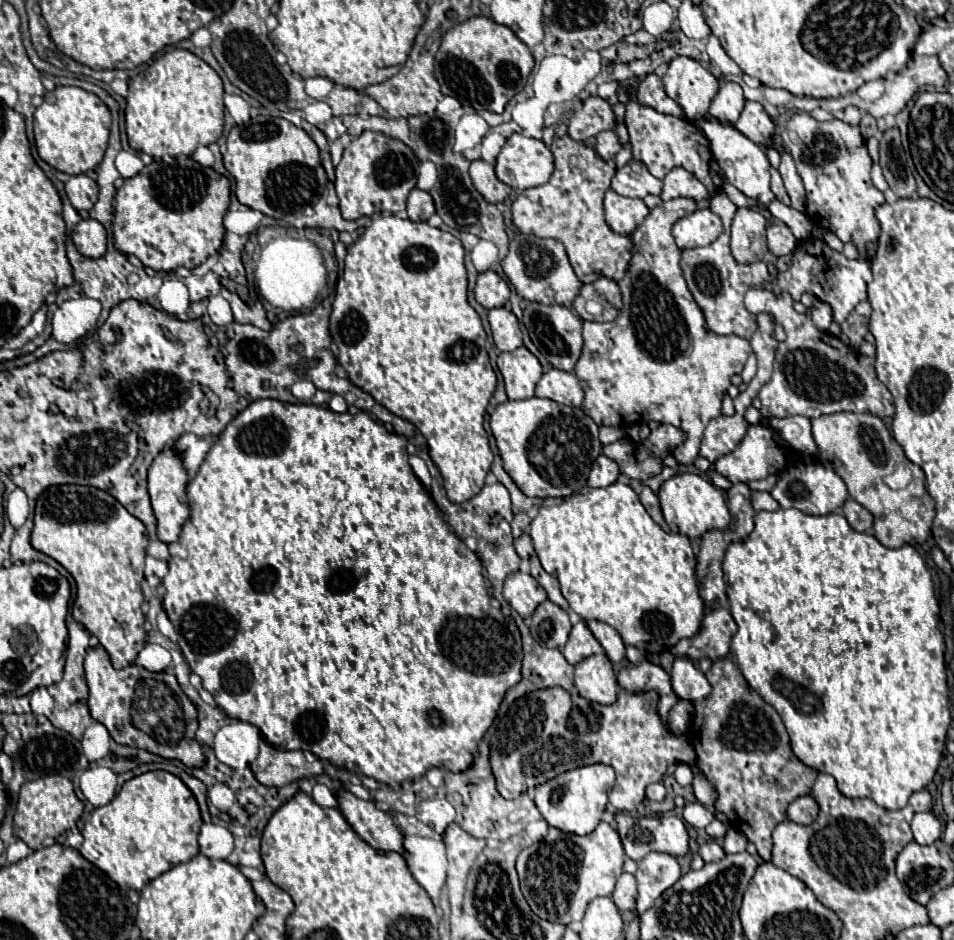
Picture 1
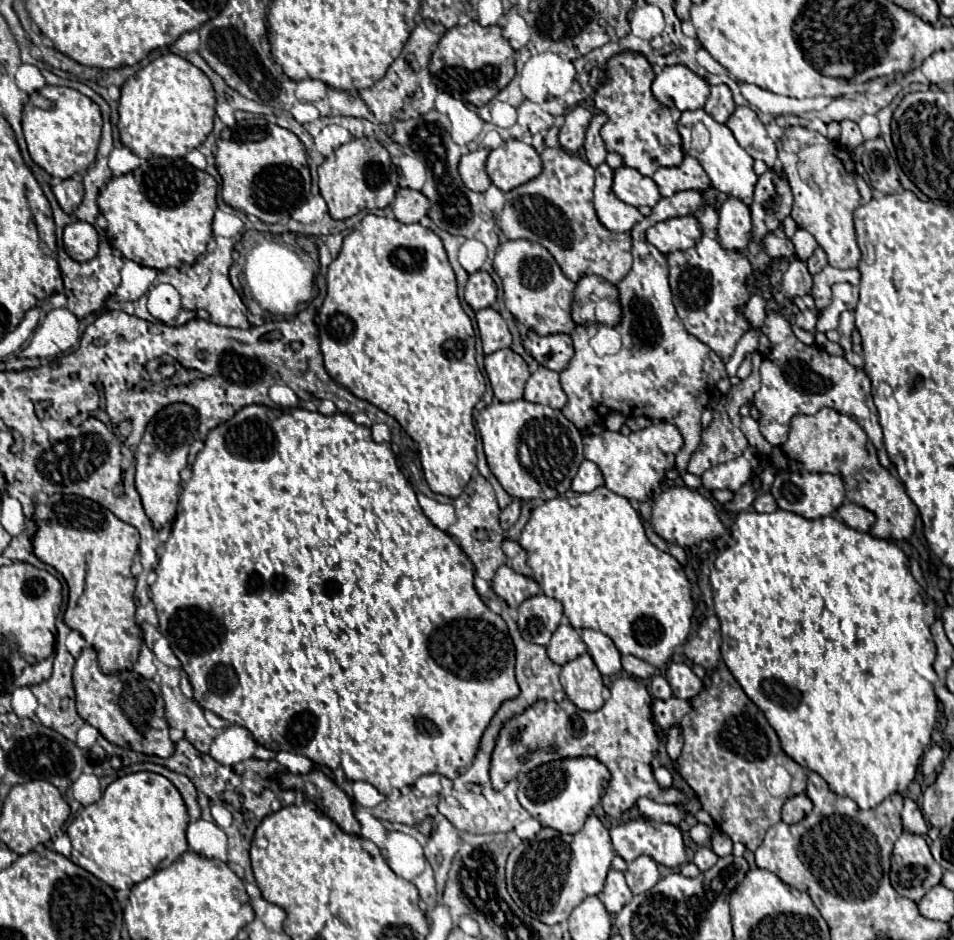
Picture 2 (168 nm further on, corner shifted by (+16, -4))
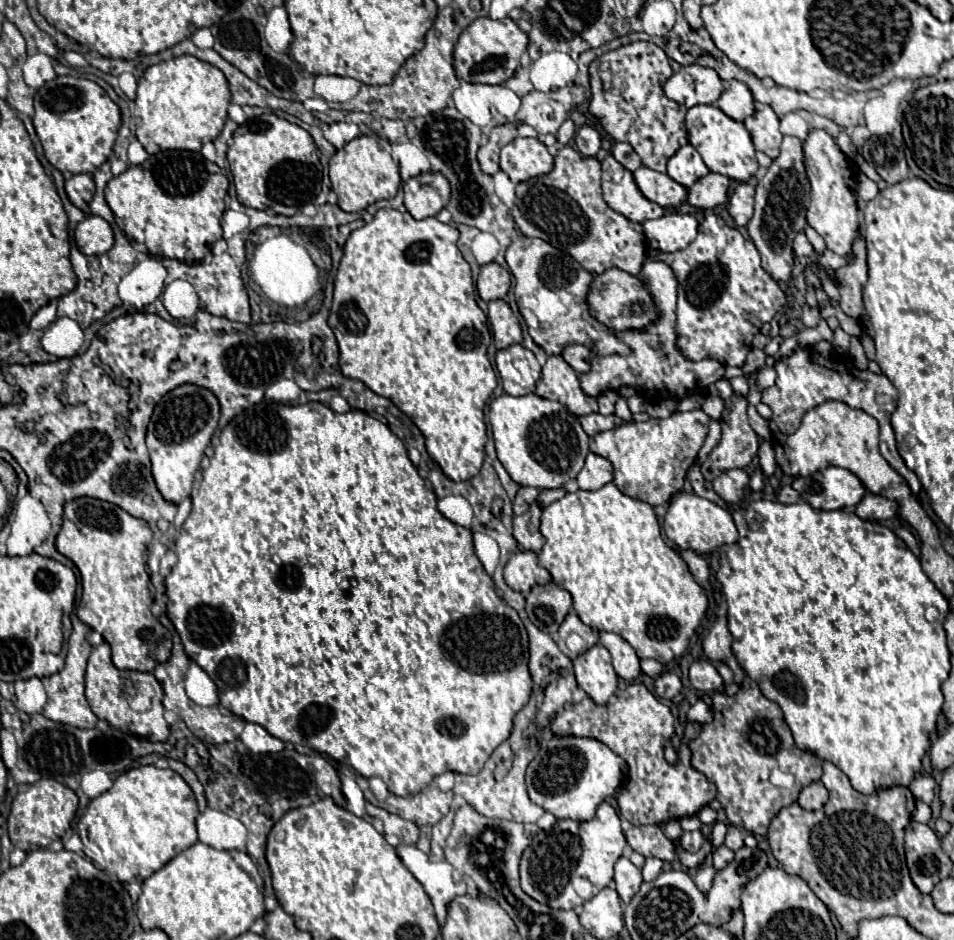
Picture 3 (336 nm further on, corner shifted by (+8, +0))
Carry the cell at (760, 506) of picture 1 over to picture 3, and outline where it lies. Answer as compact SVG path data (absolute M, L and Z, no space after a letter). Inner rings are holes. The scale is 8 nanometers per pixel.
M786 485L778 493L778 501L780 503L798 503L800 501L800 493L796 493L796 489L792 489L790 485Z

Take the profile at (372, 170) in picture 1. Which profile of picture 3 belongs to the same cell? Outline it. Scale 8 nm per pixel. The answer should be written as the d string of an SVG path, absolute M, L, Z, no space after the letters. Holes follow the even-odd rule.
M362 135L352 139L330 159L330 181L332 191L338 195L340 209L352 213L362 211L380 199L392 199L400 187L400 173L396 161L390 155L390 145L384 143L382 149L376 137Z

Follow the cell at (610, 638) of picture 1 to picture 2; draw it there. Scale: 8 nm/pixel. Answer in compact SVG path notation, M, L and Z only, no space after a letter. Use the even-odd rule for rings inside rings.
M582 629L580 637L588 645L588 653L602 675L616 675L622 671L620 653L608 635L594 629Z

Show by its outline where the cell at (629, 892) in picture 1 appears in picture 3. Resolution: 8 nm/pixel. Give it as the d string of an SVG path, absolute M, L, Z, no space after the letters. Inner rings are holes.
M622 855L614 867L614 881L616 881L616 891L620 899L624 903L630 903L630 899L638 893L642 885L642 873L628 857Z

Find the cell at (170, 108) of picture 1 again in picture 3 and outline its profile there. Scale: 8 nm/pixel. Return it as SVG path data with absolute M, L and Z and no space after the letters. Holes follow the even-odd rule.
M180 55L170 61L150 65L138 79L136 109L132 113L136 137L144 149L154 155L164 149L200 151L208 141L214 141L226 119L230 105L230 87L224 73L192 55Z

